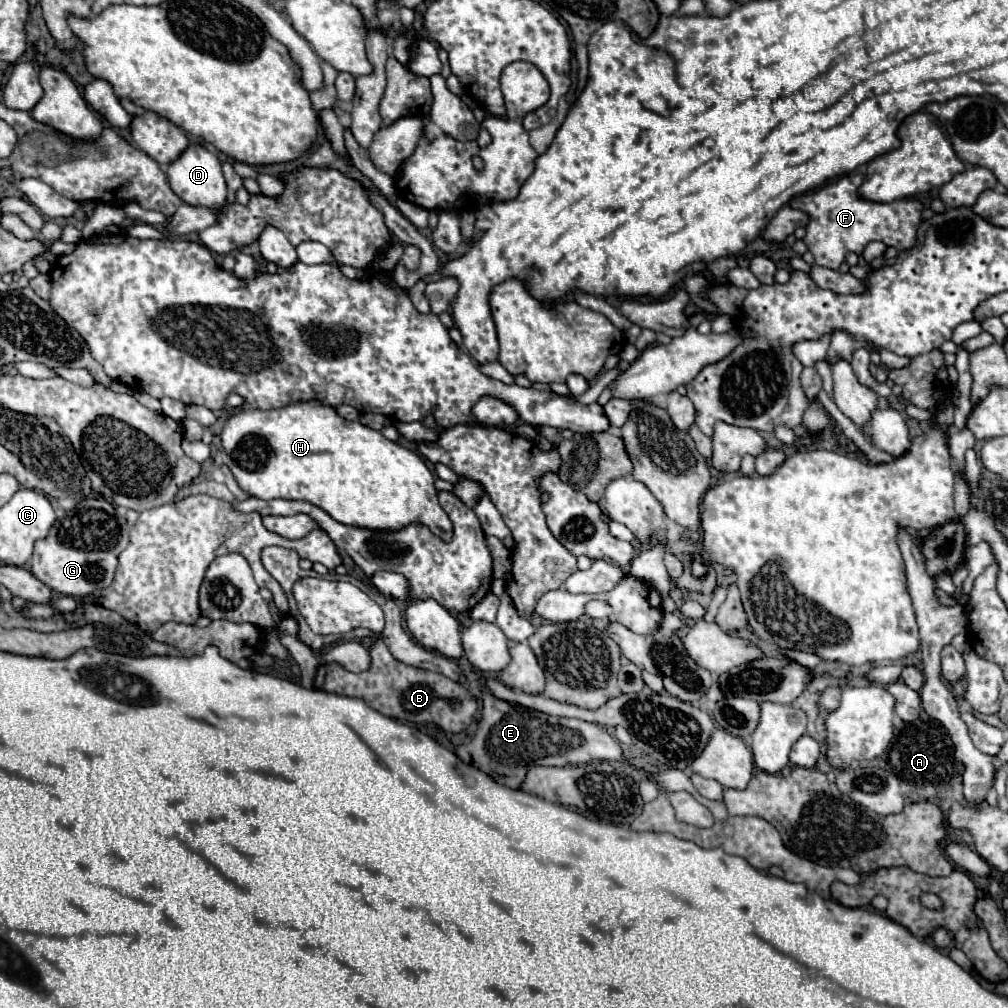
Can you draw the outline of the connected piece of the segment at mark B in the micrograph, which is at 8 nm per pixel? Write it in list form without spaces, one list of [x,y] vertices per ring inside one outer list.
[[[375,639],[369,645],[369,653],[373,653],[371,667],[365,673],[351,673],[337,663],[327,663],[319,667],[313,687],[327,693],[359,697],[371,709],[387,717],[407,723],[435,723],[449,733],[461,733],[473,723],[473,715],[477,713],[477,701],[463,685],[447,679],[441,673],[409,667],[397,661],[393,655],[381,655],[387,653],[387,645],[381,639]]]

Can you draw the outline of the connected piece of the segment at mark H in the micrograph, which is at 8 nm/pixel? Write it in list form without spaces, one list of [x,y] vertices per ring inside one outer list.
[[[309,399],[309,401],[295,401],[295,403],[289,403],[285,407],[279,407],[279,409],[269,409],[269,411],[261,411],[261,409],[241,409],[237,411],[235,415],[231,415],[225,423],[223,423],[223,431],[221,431],[221,445],[227,453],[227,467],[231,469],[231,473],[235,475],[237,483],[241,489],[245,489],[249,495],[253,497],[259,497],[259,499],[303,499],[303,501],[309,501],[317,507],[321,507],[323,511],[327,511],[335,521],[339,523],[345,523],[345,525],[355,525],[355,527],[367,527],[367,529],[403,529],[407,527],[409,523],[423,523],[427,525],[435,535],[443,537],[443,539],[449,539],[451,537],[451,521],[447,517],[447,513],[441,509],[439,501],[437,501],[437,489],[433,485],[433,473],[427,469],[427,465],[423,463],[423,459],[415,453],[415,451],[409,451],[405,447],[401,447],[399,443],[395,441],[389,441],[385,439],[379,431],[371,429],[371,427],[365,427],[361,423],[355,423],[355,421],[347,421],[343,419],[341,415],[337,415],[337,411],[329,405],[321,405],[321,401],[317,399]]]

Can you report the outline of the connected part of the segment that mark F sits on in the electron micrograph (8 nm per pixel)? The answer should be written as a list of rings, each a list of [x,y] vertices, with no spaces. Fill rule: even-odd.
[[[843,175],[813,193],[803,193],[791,199],[791,207],[801,209],[811,217],[803,241],[815,257],[817,265],[837,271],[839,265],[845,261],[847,253],[853,251],[861,255],[865,245],[871,241],[883,241],[887,247],[895,247],[897,251],[913,247],[917,227],[921,223],[923,205],[913,199],[897,199],[893,203],[865,201],[857,195],[863,179],[863,175]]]

